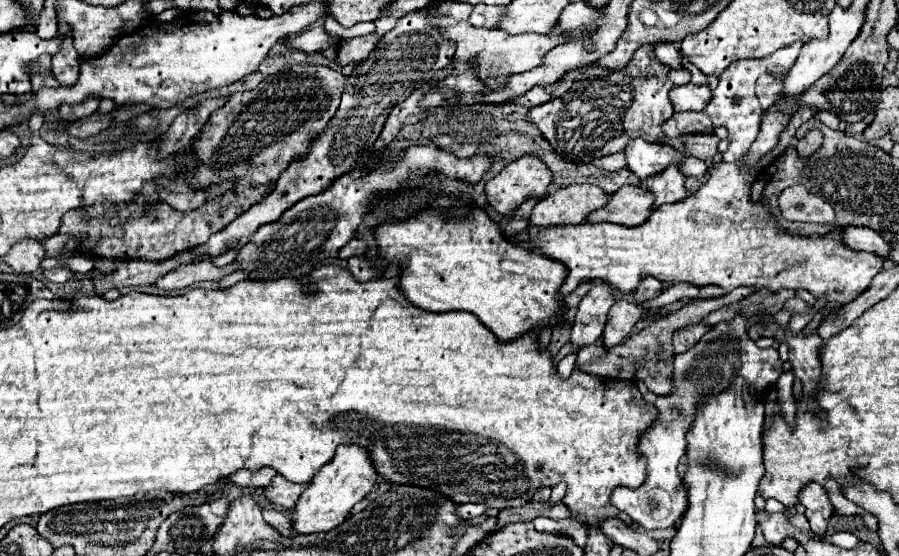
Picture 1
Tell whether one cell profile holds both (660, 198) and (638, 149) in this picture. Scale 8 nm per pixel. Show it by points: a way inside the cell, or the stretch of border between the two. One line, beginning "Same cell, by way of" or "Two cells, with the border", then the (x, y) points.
Two cells, with the border (643, 180), (652, 175), (660, 174), (666, 167), (671, 166), (677, 167), (677, 170), (680, 170), (680, 173), (685, 178)

